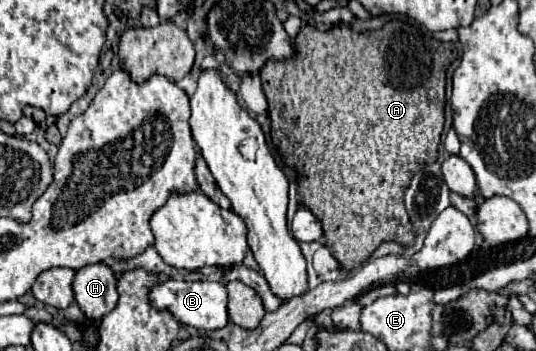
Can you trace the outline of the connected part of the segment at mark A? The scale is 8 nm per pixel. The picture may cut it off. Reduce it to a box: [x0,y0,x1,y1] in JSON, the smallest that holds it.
[260,19,456,271]

